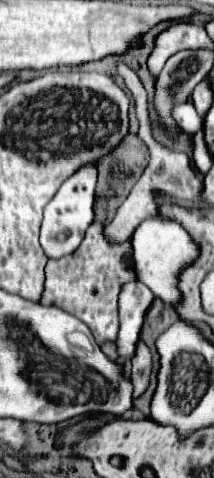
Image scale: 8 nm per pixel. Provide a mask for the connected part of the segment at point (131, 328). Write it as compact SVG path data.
M137 279L125 284L121 289L118 300L120 325L117 335L117 352L119 352L117 360L121 364L125 364L129 356L133 356L145 312L149 310L153 300L155 300L153 292Z

